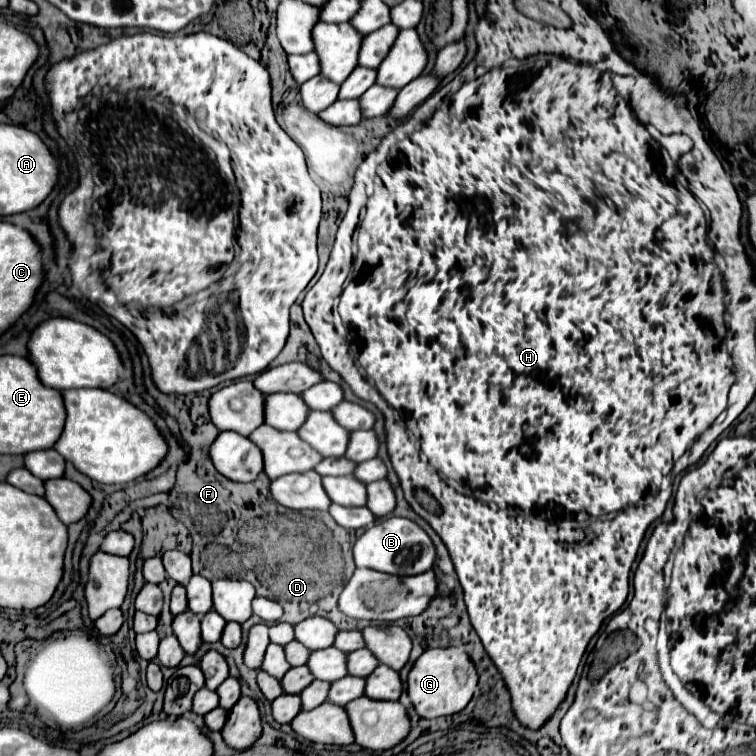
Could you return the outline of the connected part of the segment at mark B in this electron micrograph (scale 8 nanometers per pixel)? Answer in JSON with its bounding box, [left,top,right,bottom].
[354,518,434,576]

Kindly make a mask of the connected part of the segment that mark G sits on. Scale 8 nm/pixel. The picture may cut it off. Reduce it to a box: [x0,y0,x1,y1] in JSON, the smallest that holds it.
[408,648,478,718]

